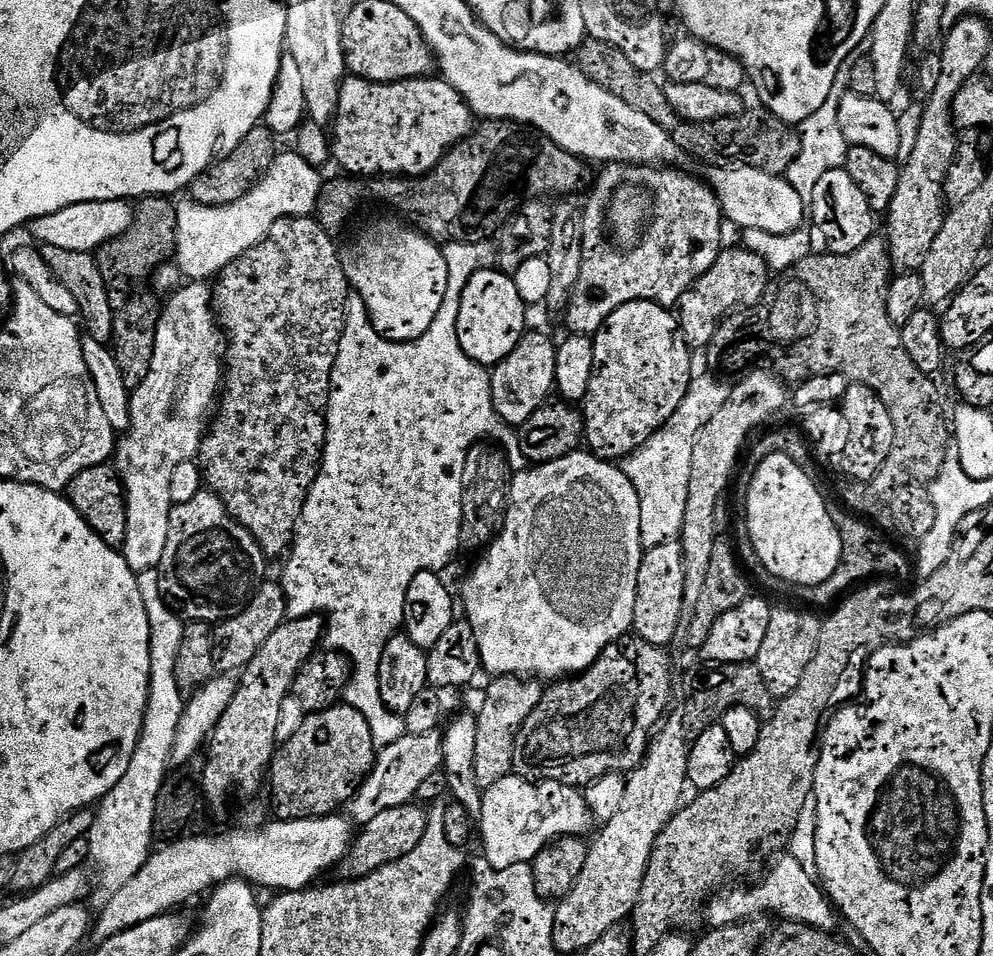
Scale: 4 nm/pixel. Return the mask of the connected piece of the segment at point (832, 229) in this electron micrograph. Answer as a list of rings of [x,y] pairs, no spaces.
[[[835,168],[822,178],[818,178],[818,184],[814,186],[814,194],[810,197],[810,220],[816,223],[820,236],[829,253],[833,256],[850,254],[862,246],[877,231],[877,217],[870,210],[866,197],[858,186],[854,186],[854,178],[843,168]]]

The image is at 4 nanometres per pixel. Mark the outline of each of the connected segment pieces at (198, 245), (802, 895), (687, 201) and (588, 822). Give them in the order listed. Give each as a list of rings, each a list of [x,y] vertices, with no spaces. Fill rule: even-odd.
[[[295,150],[281,151],[273,159],[273,164],[263,177],[252,185],[244,196],[238,198],[232,204],[210,205],[196,204],[191,198],[185,198],[176,204],[177,234],[174,263],[180,267],[180,272],[192,282],[208,282],[220,275],[230,262],[234,262],[246,250],[250,250],[258,242],[262,242],[267,236],[270,226],[274,222],[285,220],[288,216],[312,216],[316,211],[316,202],[320,197],[322,187],[321,173],[313,168],[310,162],[306,162]]]
[[[789,854],[777,855],[775,859],[776,865],[765,874],[761,884],[746,890],[726,891],[722,888],[715,891],[704,906],[708,926],[711,929],[724,928],[727,925],[747,921],[749,918],[760,918],[756,916],[762,915],[763,912],[773,912],[774,915],[780,916],[776,918],[781,921],[793,920],[823,932],[835,933],[842,920],[831,901],[825,896],[819,879],[807,873],[801,863]]]
[[[609,163],[607,167],[599,173],[604,183],[599,186],[599,191],[589,191],[587,193],[588,205],[582,208],[582,272],[578,274],[577,284],[580,286],[580,296],[572,296],[566,309],[568,324],[573,333],[576,334],[594,334],[604,324],[605,318],[614,314],[618,306],[626,302],[635,300],[652,300],[655,304],[665,306],[679,305],[682,294],[698,279],[698,274],[702,270],[710,270],[710,266],[716,264],[716,259],[720,257],[722,243],[720,239],[724,236],[724,226],[726,220],[721,213],[719,202],[715,194],[707,183],[699,182],[692,176],[687,176],[684,172],[674,172],[678,170],[661,170],[656,166],[628,166],[622,163]],[[610,174],[628,175],[632,182],[644,182],[650,188],[654,188],[658,196],[658,210],[656,210],[656,222],[644,240],[642,236],[642,246],[632,250],[630,254],[624,254],[620,244],[616,242],[618,238],[612,238],[614,232],[602,232],[602,210],[608,200],[607,180],[616,180]],[[674,246],[674,256],[664,256],[666,250]]]
[[[509,774],[494,786],[490,786],[483,793],[481,812],[478,815],[480,821],[480,836],[484,839],[483,859],[492,868],[504,868],[520,861],[532,861],[547,844],[559,840],[562,836],[585,835],[584,831],[594,824],[592,812],[588,803],[577,789],[554,782],[553,780],[542,780],[533,782],[519,774]]]

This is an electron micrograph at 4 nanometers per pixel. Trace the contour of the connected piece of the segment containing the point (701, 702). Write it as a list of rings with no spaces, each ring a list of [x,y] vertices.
[[[705,663],[692,676],[692,681],[684,688],[684,705],[682,726],[684,737],[689,742],[698,738],[702,730],[711,724],[718,724],[721,718],[734,706],[746,706],[755,716],[767,718],[774,711],[774,697],[766,690],[766,682],[762,682],[762,674],[755,663],[750,664],[709,664]]]

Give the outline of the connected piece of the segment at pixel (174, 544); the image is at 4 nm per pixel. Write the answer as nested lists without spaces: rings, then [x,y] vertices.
[[[201,490],[181,504],[180,501],[173,503],[170,534],[166,534],[166,551],[162,553],[158,571],[164,601],[177,616],[188,622],[200,621],[211,626],[229,620],[234,615],[233,610],[243,608],[265,579],[264,563],[266,557],[259,542],[228,513],[224,503],[214,493]]]

